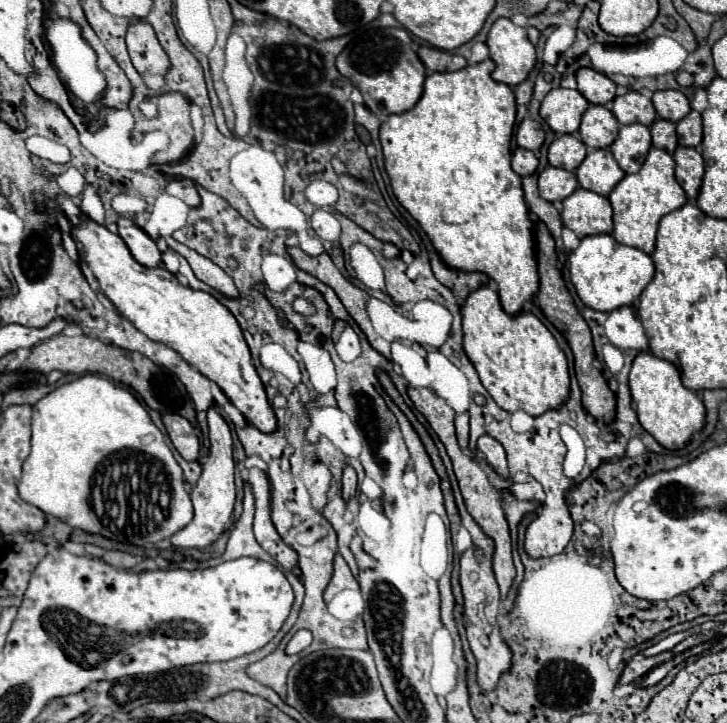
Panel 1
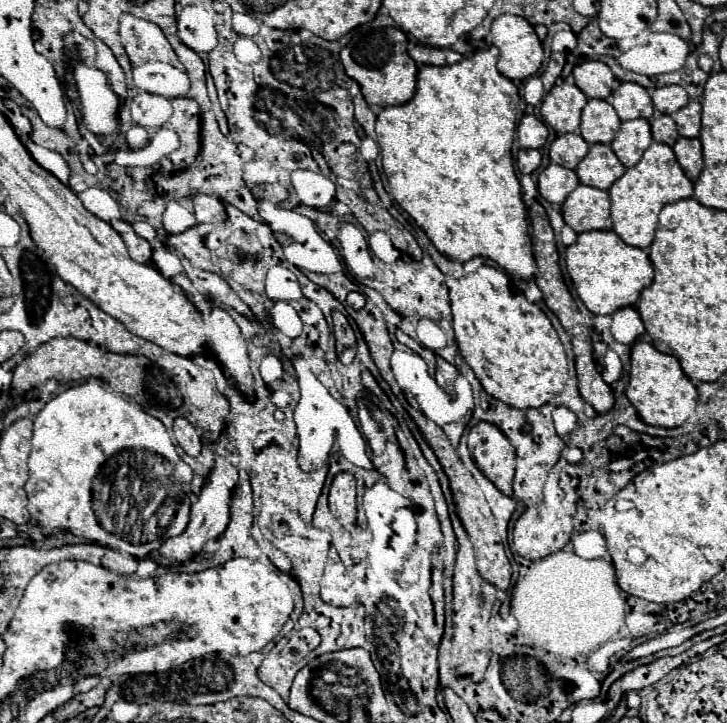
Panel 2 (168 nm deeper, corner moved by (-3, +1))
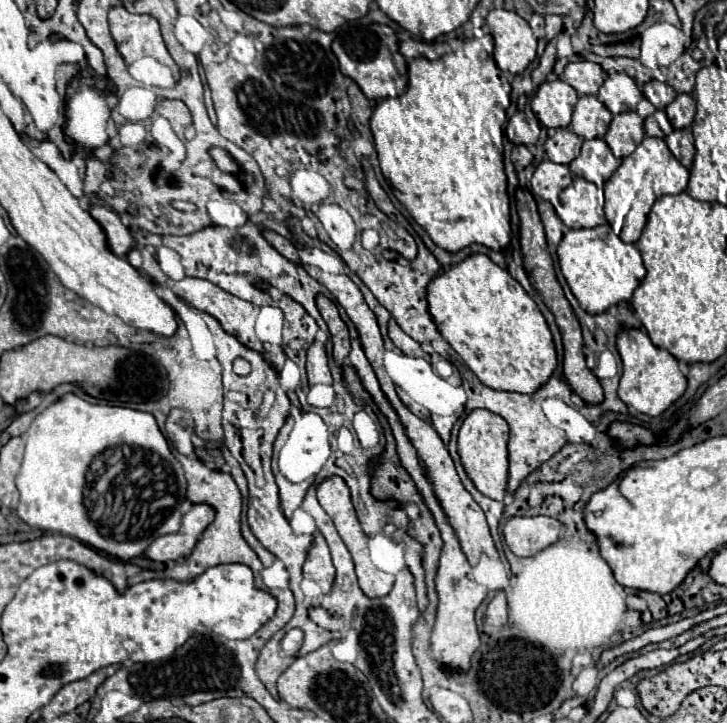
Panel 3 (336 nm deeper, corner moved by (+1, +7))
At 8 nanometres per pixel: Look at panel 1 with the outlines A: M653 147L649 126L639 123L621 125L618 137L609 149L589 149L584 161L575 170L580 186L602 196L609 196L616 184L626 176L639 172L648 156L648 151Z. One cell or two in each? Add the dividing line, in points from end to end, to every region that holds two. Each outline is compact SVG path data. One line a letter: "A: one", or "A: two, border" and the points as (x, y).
A: two, border (608, 150), (619, 167), (626, 173)

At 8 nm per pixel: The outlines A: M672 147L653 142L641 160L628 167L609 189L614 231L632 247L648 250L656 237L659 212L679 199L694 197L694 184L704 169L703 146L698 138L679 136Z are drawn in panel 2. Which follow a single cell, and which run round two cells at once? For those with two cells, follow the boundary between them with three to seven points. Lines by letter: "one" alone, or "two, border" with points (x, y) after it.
A: two, border (672, 147), (678, 164), (693, 184)

